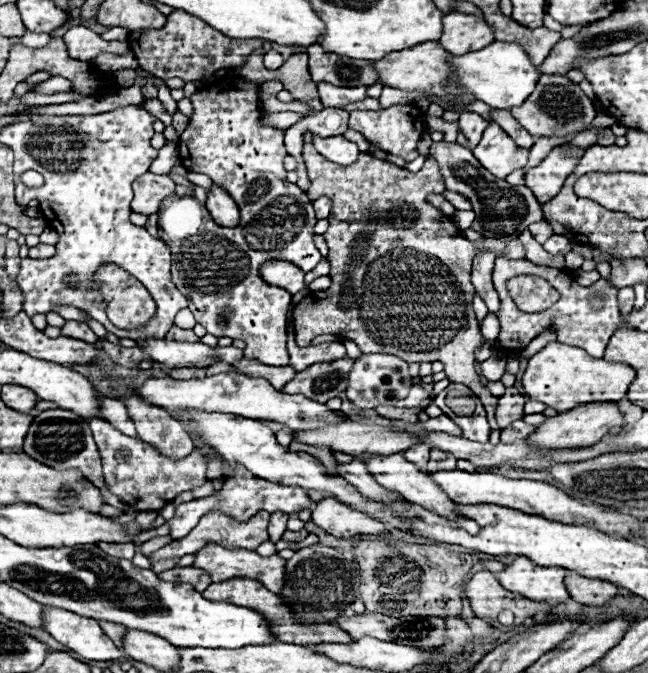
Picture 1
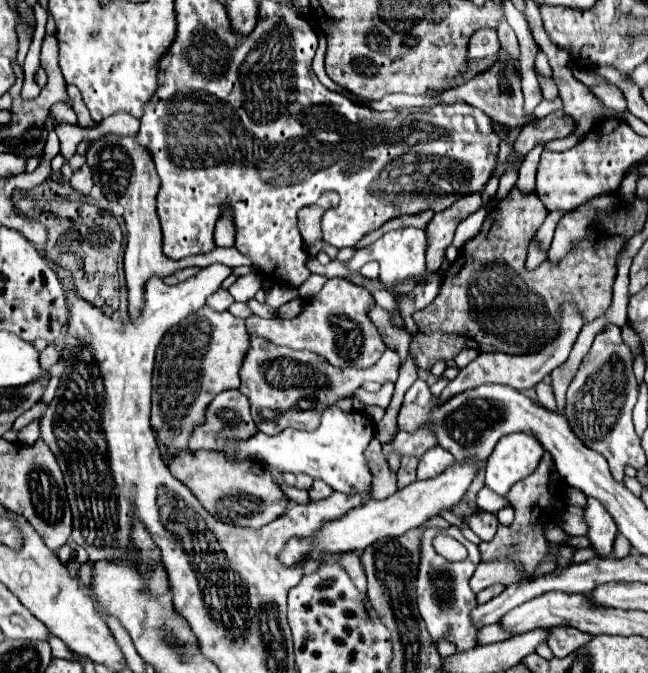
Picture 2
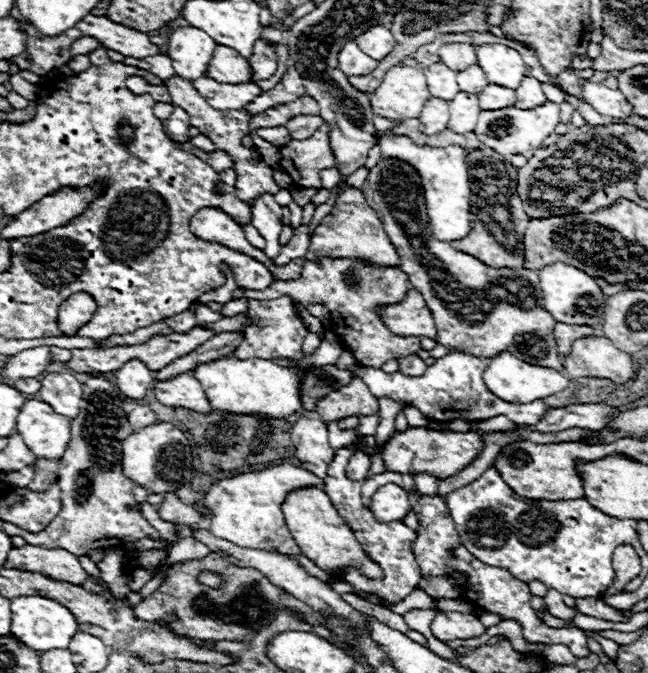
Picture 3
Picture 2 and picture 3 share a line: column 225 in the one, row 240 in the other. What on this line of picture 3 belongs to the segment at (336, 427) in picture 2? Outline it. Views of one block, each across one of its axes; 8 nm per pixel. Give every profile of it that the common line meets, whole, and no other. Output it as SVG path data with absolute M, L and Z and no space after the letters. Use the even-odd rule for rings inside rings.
M382 134L378 138L382 158L400 158L420 172L420 180L424 186L426 208L430 216L432 234L438 240L460 240L468 236L472 220L470 220L470 182L468 182L468 150L462 146L446 146L446 148L432 148L432 146L418 146L408 136L388 136Z

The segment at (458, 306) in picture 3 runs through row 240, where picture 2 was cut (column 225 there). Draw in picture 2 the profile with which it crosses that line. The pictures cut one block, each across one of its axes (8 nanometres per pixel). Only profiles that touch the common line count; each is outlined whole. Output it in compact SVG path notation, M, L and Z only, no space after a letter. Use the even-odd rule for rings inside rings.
M226 390L212 400L206 410L206 422L192 432L190 450L220 450L224 440L248 440L254 434L256 426L250 416L248 398L238 390Z

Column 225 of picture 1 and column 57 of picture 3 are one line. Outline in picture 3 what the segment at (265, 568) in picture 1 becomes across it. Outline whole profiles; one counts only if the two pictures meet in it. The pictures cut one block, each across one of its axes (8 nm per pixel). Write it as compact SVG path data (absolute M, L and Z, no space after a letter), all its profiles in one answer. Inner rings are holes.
M32 544L12 548L8 554L8 562L4 562L4 568L34 570L36 574L46 574L48 578L72 584L82 584L88 578L72 552L64 548L44 548Z

